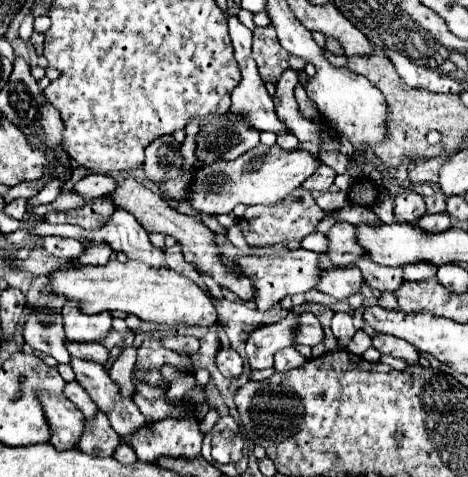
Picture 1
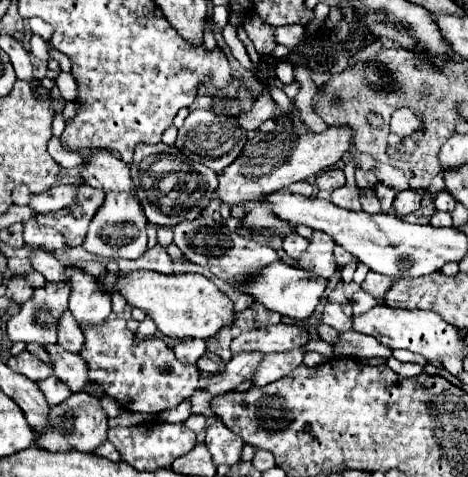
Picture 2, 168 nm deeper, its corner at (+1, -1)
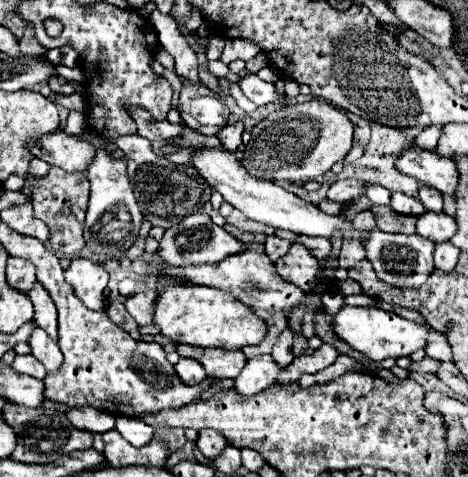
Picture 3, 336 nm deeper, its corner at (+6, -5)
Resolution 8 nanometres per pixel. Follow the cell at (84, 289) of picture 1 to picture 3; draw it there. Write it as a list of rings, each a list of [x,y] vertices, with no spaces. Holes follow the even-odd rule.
[[[168,285],[158,295],[154,323],[160,325],[162,335],[174,343],[188,343],[194,347],[222,347],[242,349],[246,345],[258,345],[268,325],[238,297],[220,289],[204,289],[200,285]]]

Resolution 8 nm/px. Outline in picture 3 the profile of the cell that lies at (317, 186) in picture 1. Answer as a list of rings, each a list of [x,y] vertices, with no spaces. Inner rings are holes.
[[[342,179],[342,181],[336,181],[328,189],[328,199],[338,201],[338,203],[348,203],[348,201],[354,201],[354,199],[362,197],[364,191],[366,191],[366,183],[364,181]]]

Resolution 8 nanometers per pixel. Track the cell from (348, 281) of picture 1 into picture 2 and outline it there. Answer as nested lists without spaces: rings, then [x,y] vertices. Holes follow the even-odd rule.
[[[277,261],[273,265],[267,265],[261,271],[261,277],[257,277],[257,281],[249,281],[249,285],[245,285],[245,293],[251,295],[255,301],[263,303],[271,311],[277,311],[293,319],[307,319],[317,307],[317,303],[321,301],[325,287],[327,287],[327,281],[315,275],[313,271],[305,271],[299,267],[285,265],[283,261]]]

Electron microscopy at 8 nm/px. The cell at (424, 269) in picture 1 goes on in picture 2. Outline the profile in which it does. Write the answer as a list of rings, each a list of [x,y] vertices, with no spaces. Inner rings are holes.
[[[369,271],[361,287],[363,287],[363,291],[367,291],[369,295],[373,295],[379,303],[385,303],[387,289],[389,289],[395,281],[397,281],[397,277],[385,277],[385,275],[379,275],[379,273]]]

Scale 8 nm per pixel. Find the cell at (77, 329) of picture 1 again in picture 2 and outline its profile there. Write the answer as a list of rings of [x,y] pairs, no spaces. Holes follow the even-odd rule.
[[[81,271],[73,275],[69,311],[73,313],[77,323],[99,325],[111,315],[111,297],[97,285],[97,277]]]

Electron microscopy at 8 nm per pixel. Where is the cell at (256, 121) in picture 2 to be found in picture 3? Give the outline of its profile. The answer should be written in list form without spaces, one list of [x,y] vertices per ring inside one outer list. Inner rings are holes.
[[[234,123],[234,125],[226,125],[224,129],[220,129],[216,133],[216,137],[220,139],[220,143],[222,143],[222,147],[226,151],[234,153],[240,147],[240,143],[242,143],[242,131],[244,131],[242,123]]]

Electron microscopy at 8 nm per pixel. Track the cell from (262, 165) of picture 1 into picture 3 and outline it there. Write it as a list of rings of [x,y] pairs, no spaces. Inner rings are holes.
[[[310,99],[298,105],[288,105],[270,113],[252,129],[252,139],[246,145],[242,165],[254,177],[266,181],[314,181],[328,173],[332,165],[344,161],[352,147],[354,125],[350,117],[322,99]]]

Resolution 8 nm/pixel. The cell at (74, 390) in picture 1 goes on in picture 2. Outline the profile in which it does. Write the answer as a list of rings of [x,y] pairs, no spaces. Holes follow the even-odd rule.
[[[55,375],[47,377],[45,381],[39,381],[39,385],[41,385],[49,405],[59,405],[59,403],[63,403],[65,399],[69,399],[73,395],[73,391],[63,381],[57,381]]]

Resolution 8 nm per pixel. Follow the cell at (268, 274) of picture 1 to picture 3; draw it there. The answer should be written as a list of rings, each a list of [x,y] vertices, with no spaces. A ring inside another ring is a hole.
[[[204,211],[192,213],[188,217],[184,217],[184,221],[172,225],[170,229],[166,229],[162,241],[158,243],[160,251],[158,255],[170,263],[170,265],[198,265],[198,263],[216,263],[222,261],[224,257],[232,255],[232,253],[240,253],[244,251],[244,245],[234,239],[230,233],[226,233],[222,227],[214,225],[210,221],[210,217]]]

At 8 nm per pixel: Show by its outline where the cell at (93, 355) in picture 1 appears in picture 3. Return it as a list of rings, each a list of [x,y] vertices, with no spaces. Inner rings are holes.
[[[36,281],[34,287],[26,293],[34,305],[34,321],[38,327],[42,327],[52,339],[56,339],[56,307],[54,301],[50,299],[48,291]]]

